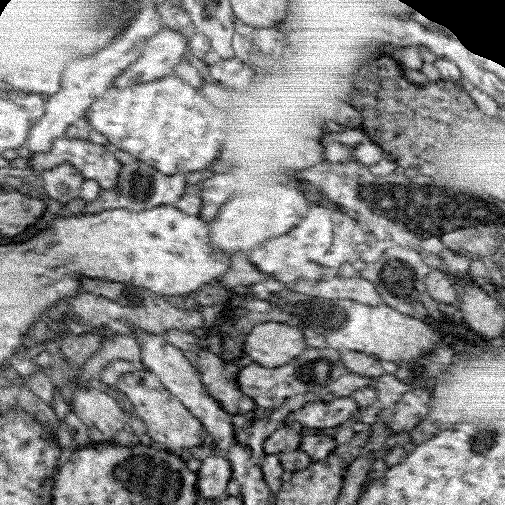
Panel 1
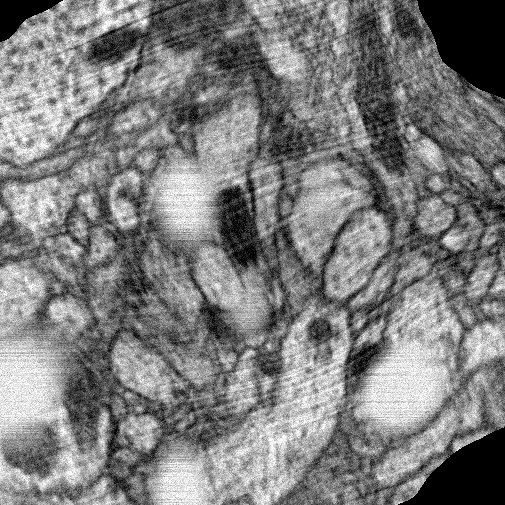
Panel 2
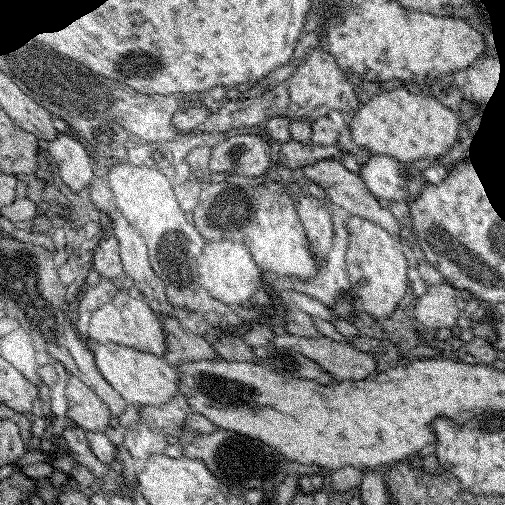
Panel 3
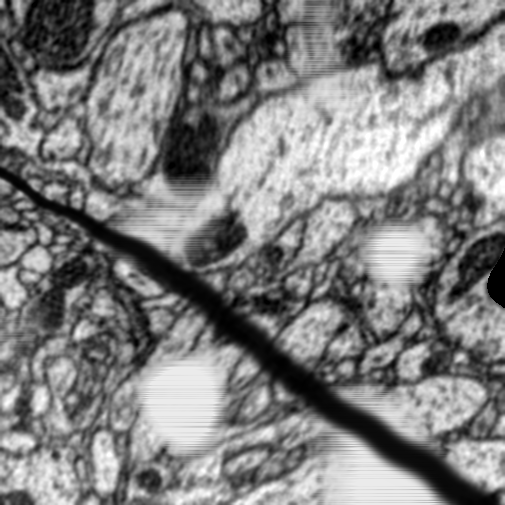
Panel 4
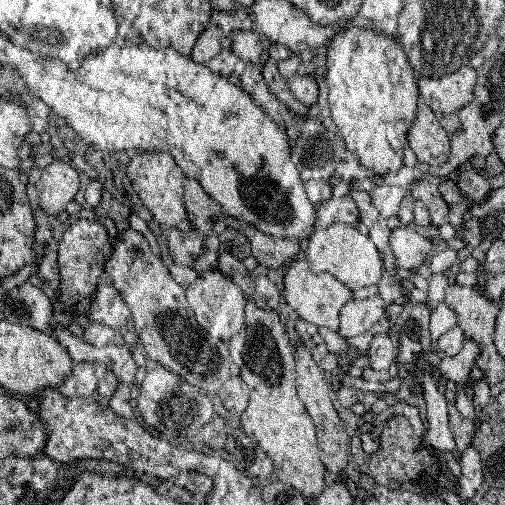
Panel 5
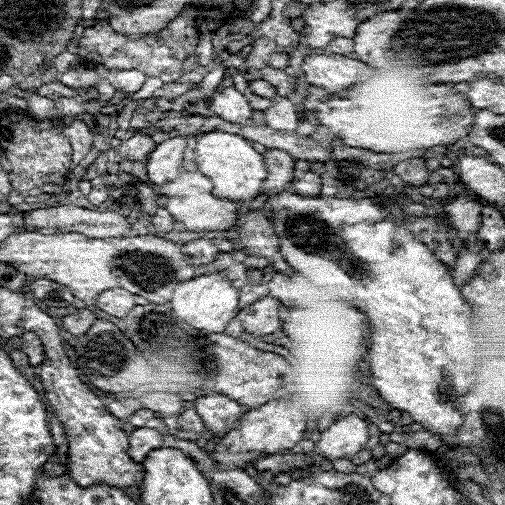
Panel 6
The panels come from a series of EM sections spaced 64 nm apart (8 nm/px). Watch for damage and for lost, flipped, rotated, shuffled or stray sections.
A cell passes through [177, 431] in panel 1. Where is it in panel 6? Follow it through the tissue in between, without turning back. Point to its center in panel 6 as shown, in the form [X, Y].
[271, 428]

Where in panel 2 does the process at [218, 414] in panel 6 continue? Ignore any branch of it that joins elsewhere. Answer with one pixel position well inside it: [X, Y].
[168, 322]

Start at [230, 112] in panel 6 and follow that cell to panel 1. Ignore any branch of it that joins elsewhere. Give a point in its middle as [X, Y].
[296, 151]

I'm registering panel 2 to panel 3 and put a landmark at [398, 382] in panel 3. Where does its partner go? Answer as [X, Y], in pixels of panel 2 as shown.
[226, 445]

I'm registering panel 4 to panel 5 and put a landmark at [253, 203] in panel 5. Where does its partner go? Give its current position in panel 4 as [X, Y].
[236, 241]

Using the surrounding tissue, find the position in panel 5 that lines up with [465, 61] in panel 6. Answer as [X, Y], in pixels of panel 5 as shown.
[418, 15]

